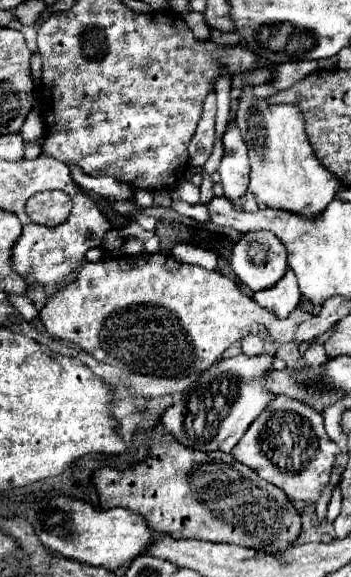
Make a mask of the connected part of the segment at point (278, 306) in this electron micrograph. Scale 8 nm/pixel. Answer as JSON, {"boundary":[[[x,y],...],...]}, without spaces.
{"boundary":[[[286,270],[278,286],[270,286],[270,290],[260,290],[258,294],[254,294],[254,300],[262,308],[276,314],[278,318],[286,318],[298,306],[298,300],[300,300],[294,272]]]}

